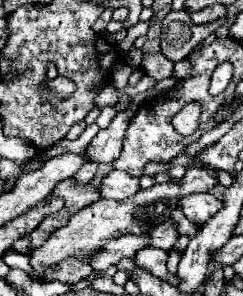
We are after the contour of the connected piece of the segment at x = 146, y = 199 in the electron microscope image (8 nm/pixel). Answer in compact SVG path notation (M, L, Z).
M189 166L187 174L181 180L153 184L151 188L139 190L137 194L133 194L127 200L103 200L101 198L99 202L75 212L71 216L69 224L55 230L43 246L29 250L31 266L33 266L33 272L29 276L35 280L43 280L43 270L57 264L59 260L63 260L67 256L77 256L81 260L87 260L93 252L101 250L105 242L109 242L117 236L145 234L153 226L159 226L159 222L165 222L167 218L171 218L171 212L177 208L179 198L183 198L187 194L195 194L195 192L209 192L215 184L219 184L215 170L211 170L207 166Z

